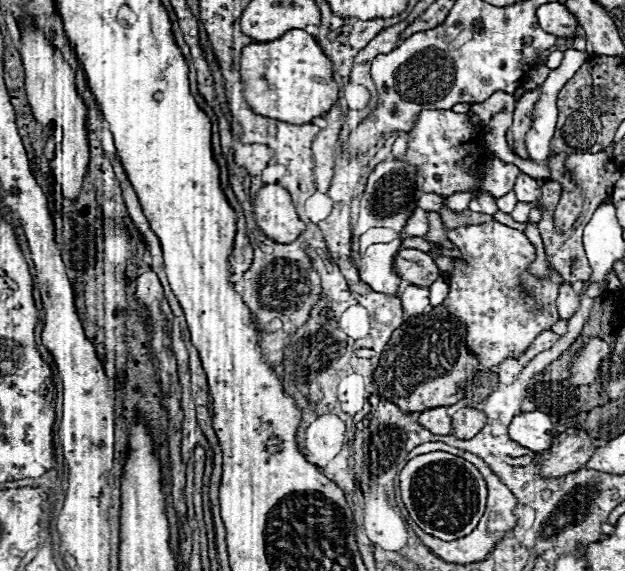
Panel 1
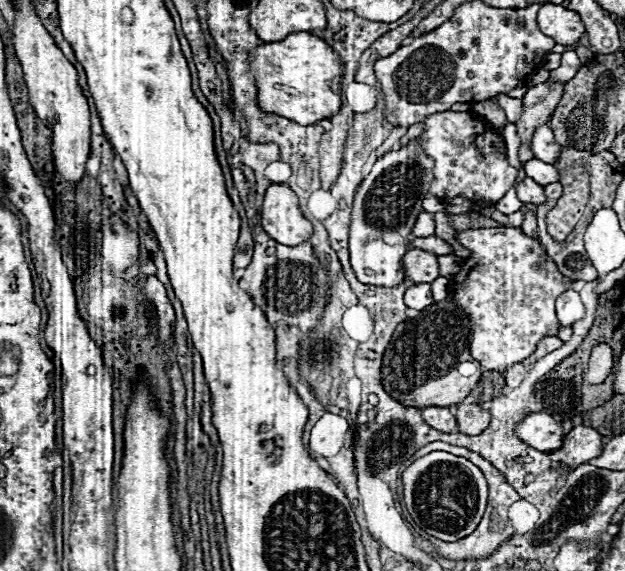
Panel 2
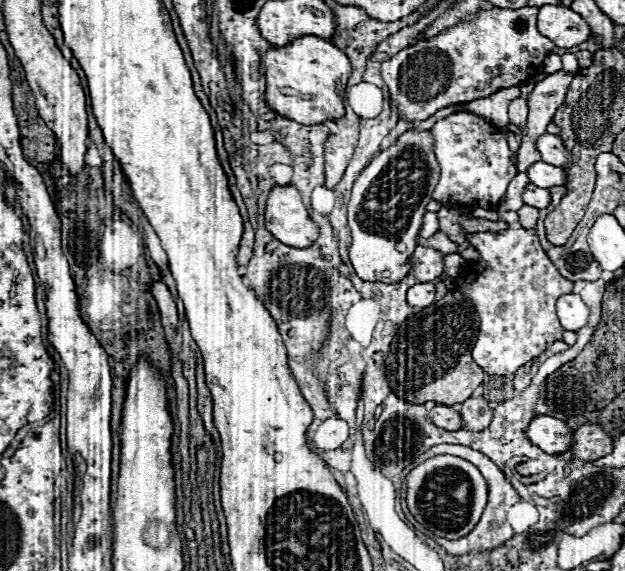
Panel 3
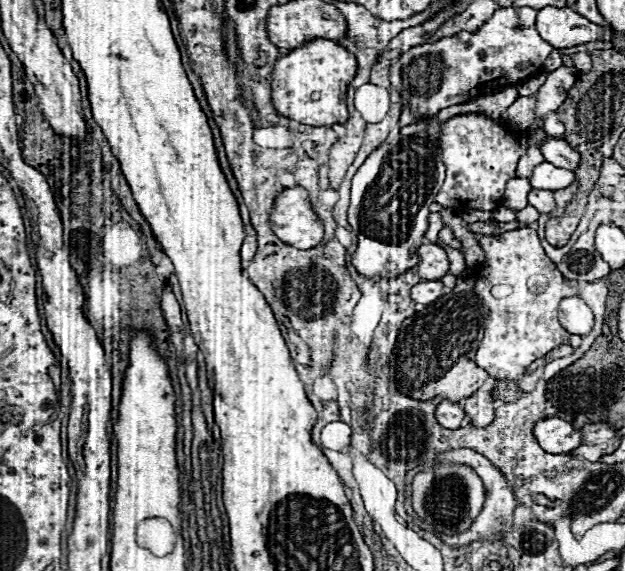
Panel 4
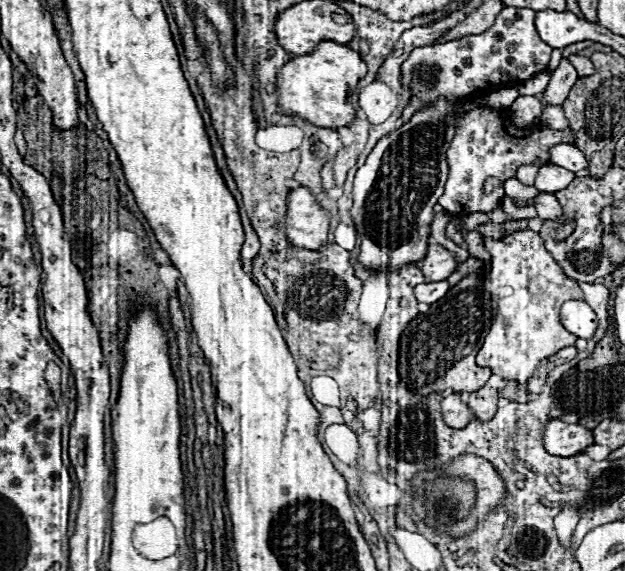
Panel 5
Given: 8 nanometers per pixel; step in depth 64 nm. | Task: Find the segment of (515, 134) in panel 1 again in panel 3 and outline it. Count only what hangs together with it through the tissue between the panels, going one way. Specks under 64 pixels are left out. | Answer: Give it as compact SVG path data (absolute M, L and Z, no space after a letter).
M558 70L548 74L536 88L530 92L528 98L528 122L522 130L522 144L518 148L518 172L528 172L534 162L540 162L540 152L536 150L538 138L546 132L548 122L556 114L556 108L564 104L564 96L568 84L572 82L574 74Z

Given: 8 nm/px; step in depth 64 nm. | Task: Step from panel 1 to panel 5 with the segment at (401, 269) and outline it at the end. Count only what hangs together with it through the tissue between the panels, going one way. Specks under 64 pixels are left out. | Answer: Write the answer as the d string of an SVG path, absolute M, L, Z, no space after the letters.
M430 244L428 254L420 262L420 266L422 266L422 274L436 282L436 280L446 280L452 272L456 272L458 260L442 244Z

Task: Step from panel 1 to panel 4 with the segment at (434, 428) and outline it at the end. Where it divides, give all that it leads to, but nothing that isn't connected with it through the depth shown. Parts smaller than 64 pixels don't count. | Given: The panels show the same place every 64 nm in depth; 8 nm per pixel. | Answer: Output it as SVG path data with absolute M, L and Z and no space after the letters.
M442 400L436 408L436 418L444 428L456 430L462 426L462 420L466 418L464 408L460 408L458 402L450 402L450 400Z

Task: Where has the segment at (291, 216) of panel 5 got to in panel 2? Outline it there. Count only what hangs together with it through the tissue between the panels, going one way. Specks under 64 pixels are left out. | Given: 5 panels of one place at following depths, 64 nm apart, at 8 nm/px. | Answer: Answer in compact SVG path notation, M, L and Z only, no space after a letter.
M272 184L266 190L260 220L264 230L284 246L298 246L310 240L314 228L304 218L296 194L286 184Z

